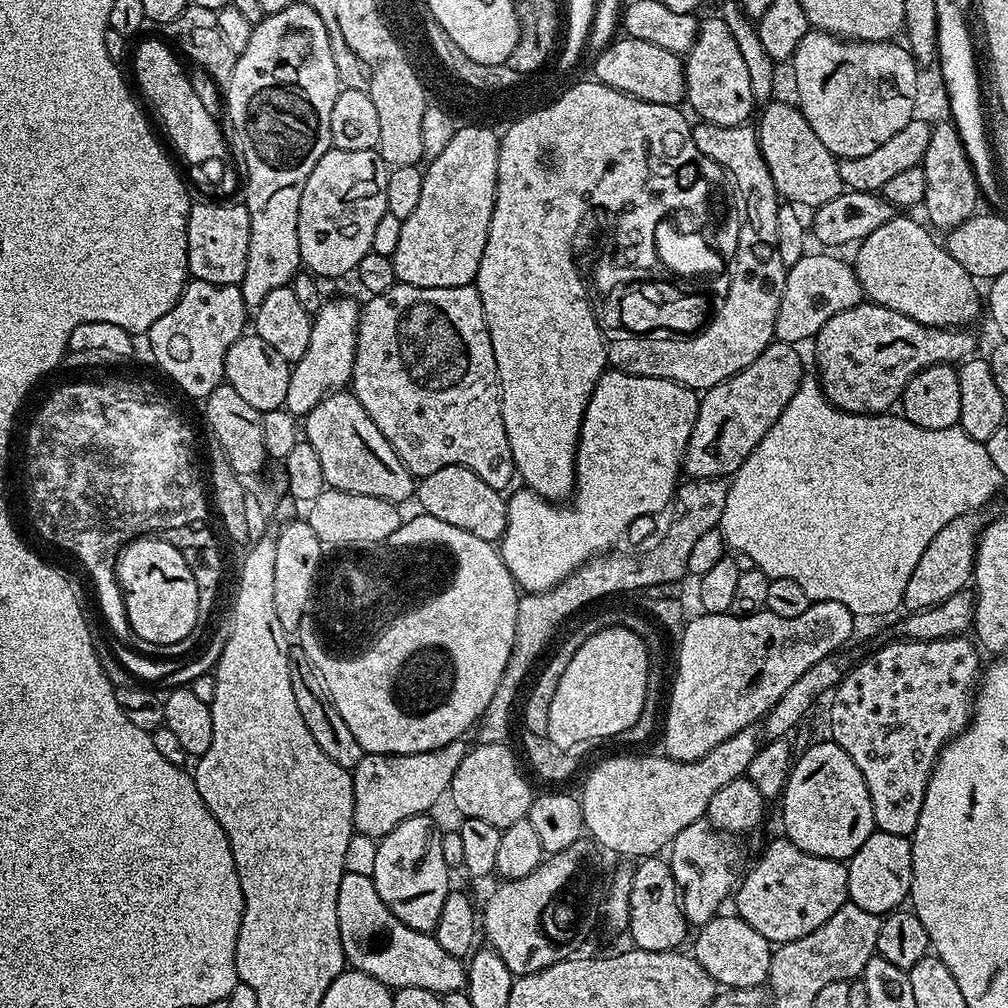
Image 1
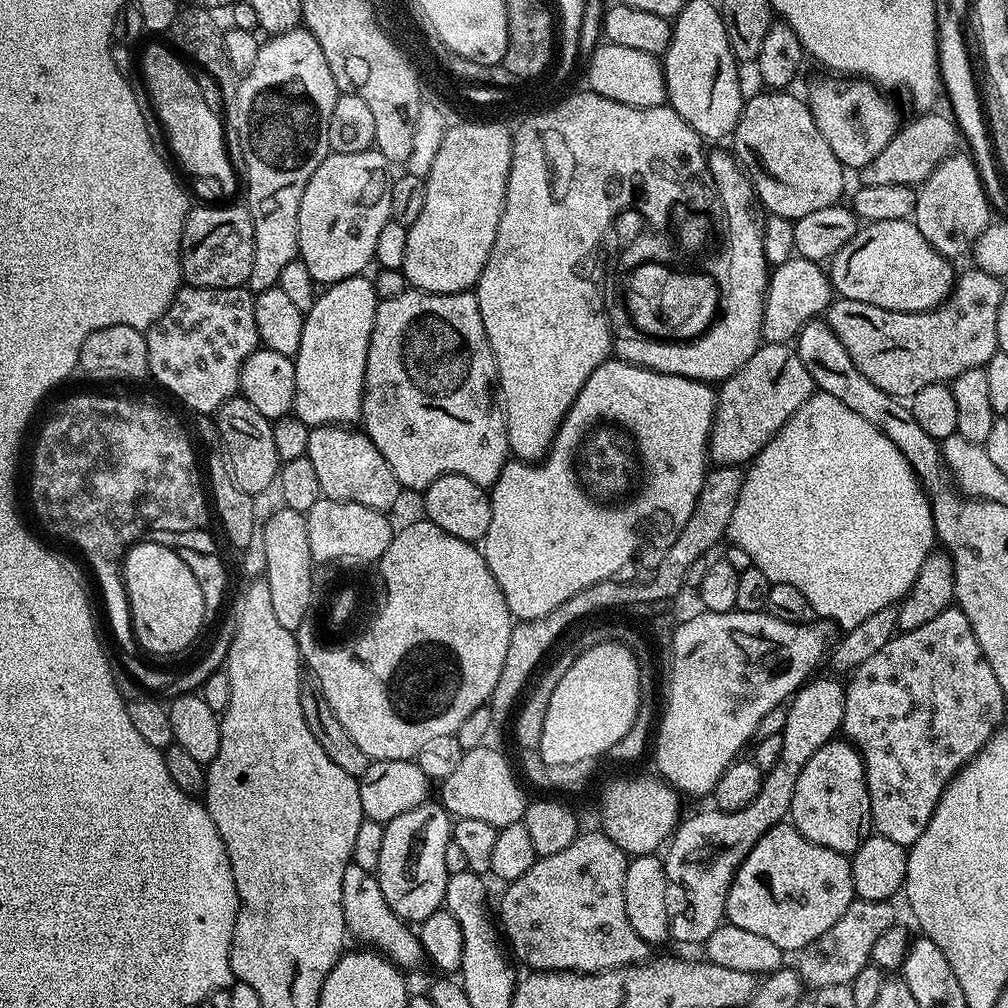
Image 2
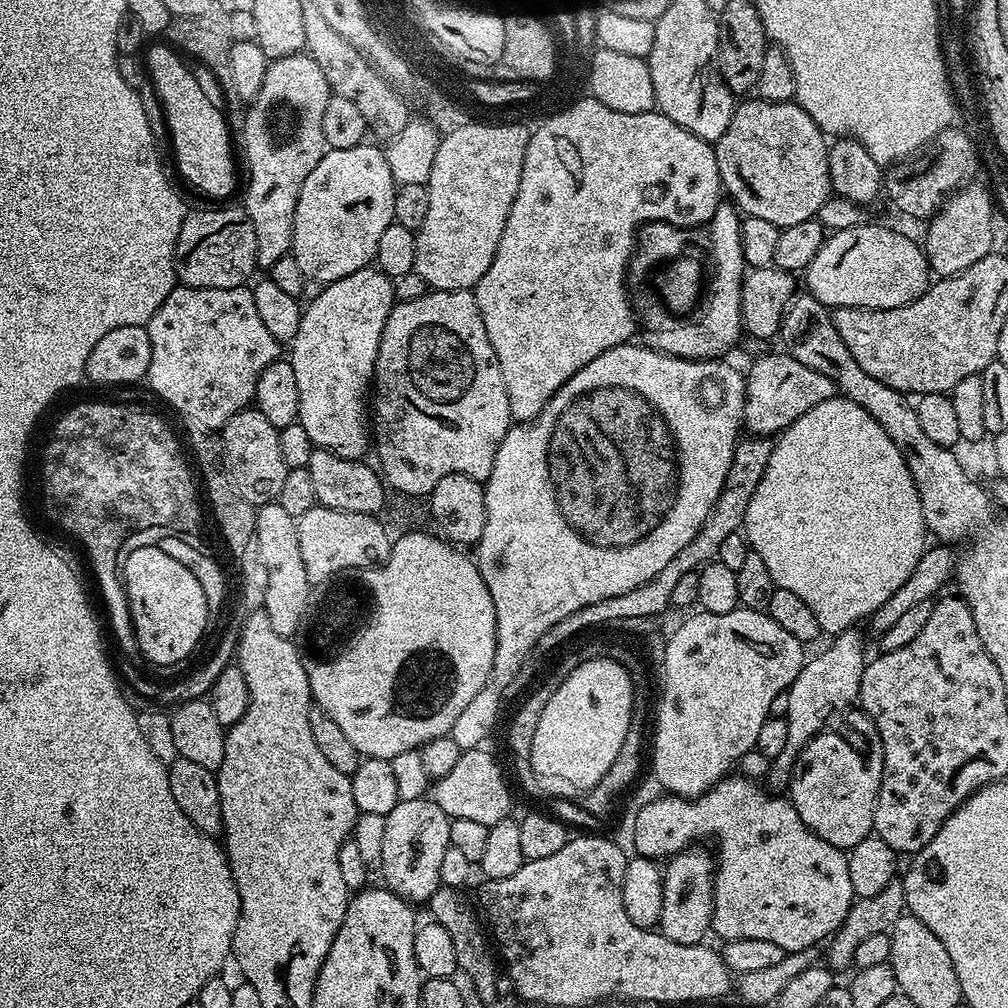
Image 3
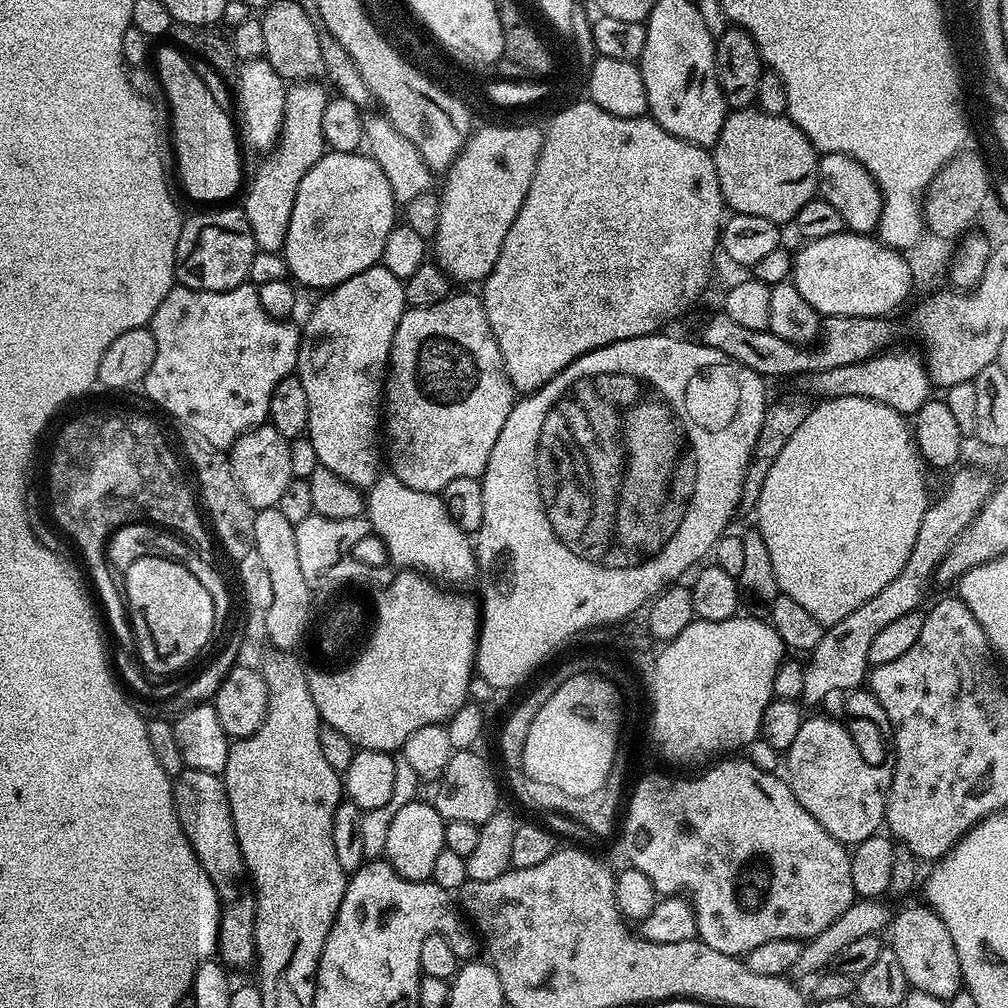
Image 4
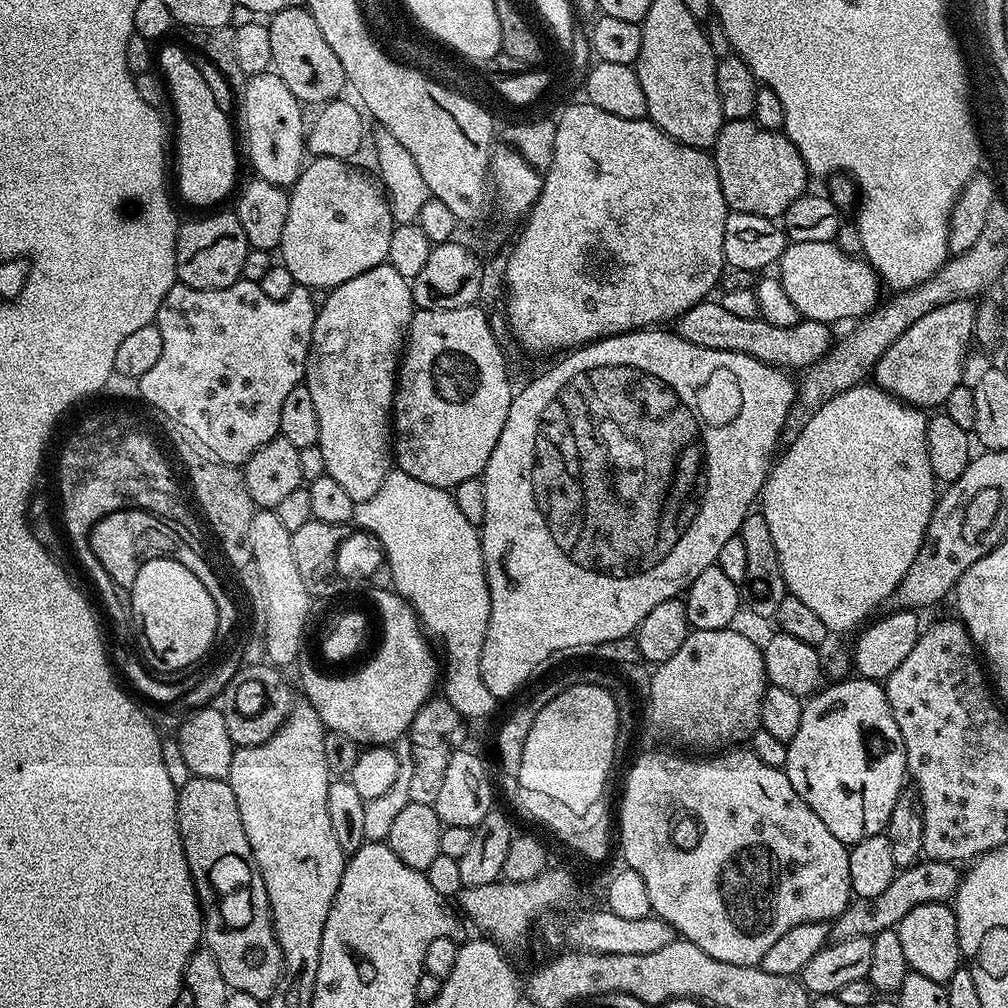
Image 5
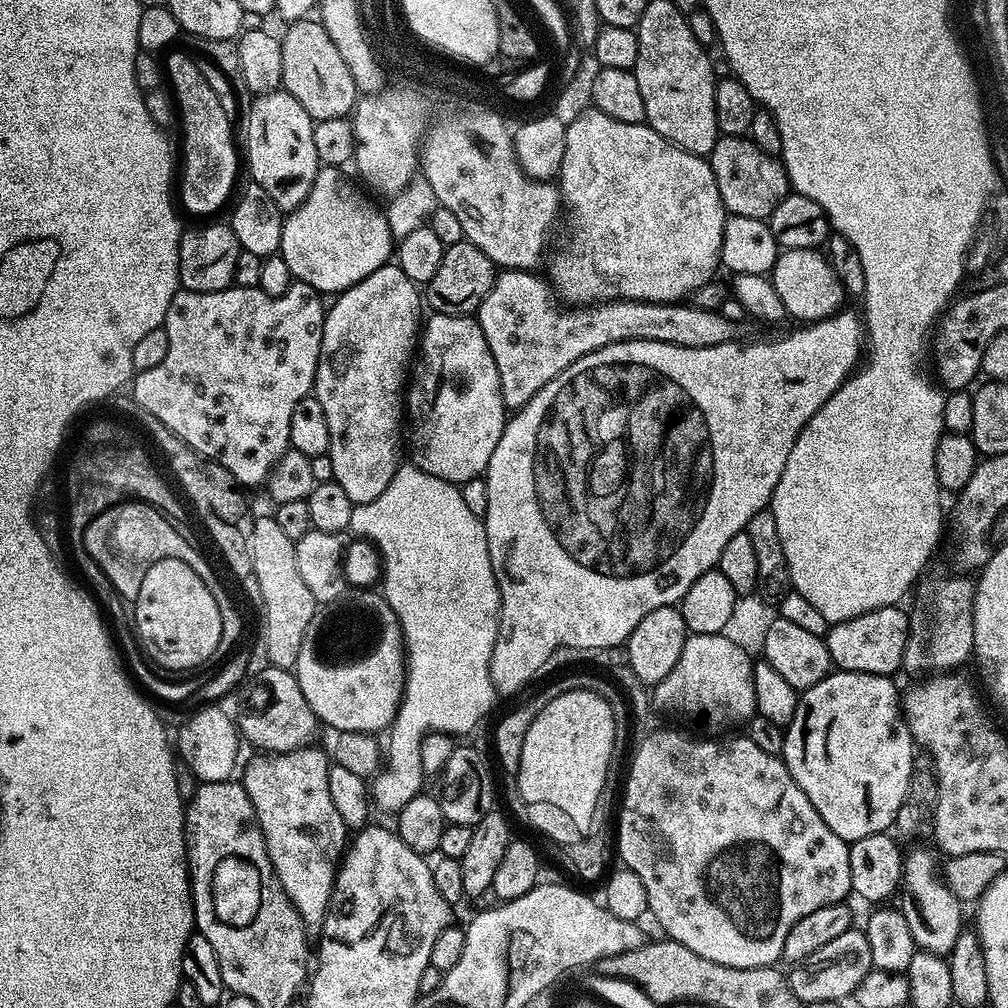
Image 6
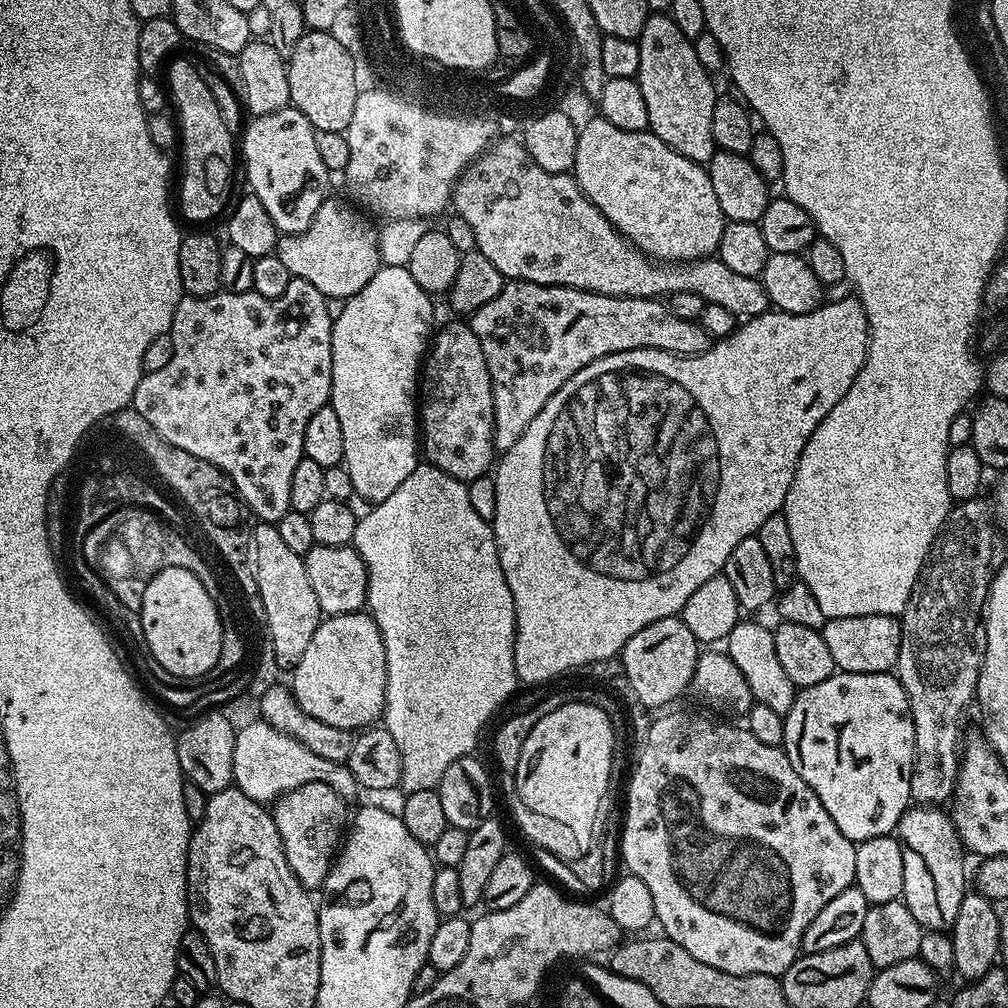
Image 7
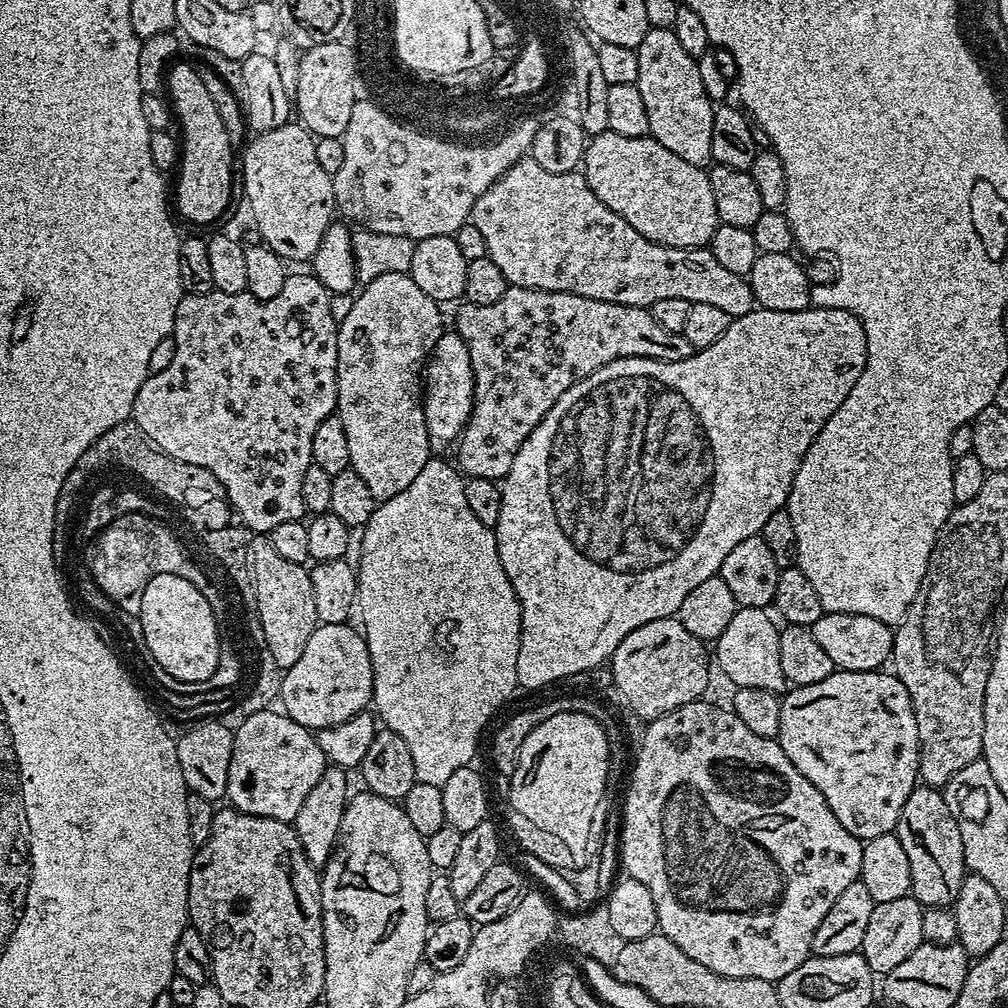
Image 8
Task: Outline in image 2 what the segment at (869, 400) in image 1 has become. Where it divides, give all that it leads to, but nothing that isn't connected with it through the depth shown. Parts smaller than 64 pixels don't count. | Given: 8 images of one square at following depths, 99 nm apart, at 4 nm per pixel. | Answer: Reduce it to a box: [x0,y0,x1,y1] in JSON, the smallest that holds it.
[826,266,1006,398]

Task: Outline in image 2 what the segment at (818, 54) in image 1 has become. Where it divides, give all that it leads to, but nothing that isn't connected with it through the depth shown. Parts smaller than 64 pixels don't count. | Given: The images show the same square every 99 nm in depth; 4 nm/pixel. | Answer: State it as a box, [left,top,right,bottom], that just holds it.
[808,78,898,170]

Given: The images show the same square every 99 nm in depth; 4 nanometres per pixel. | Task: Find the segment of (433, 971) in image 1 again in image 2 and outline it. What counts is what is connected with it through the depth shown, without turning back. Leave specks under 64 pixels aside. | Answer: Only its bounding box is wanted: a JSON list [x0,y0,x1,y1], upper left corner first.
[342,863,425,970]

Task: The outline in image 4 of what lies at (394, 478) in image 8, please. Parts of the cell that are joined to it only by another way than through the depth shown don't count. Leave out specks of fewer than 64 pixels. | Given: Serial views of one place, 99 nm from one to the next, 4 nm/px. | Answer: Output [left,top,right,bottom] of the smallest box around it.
[296,266,406,490]

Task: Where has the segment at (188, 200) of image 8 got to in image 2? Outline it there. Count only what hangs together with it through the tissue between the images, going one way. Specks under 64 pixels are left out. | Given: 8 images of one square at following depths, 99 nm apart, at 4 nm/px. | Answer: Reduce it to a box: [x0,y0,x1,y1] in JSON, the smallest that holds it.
[138,43,236,192]

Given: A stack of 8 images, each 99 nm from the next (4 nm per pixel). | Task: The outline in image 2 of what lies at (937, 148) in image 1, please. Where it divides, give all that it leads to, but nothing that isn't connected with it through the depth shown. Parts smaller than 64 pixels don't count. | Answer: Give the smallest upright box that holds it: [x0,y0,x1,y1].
[914,150,990,258]

